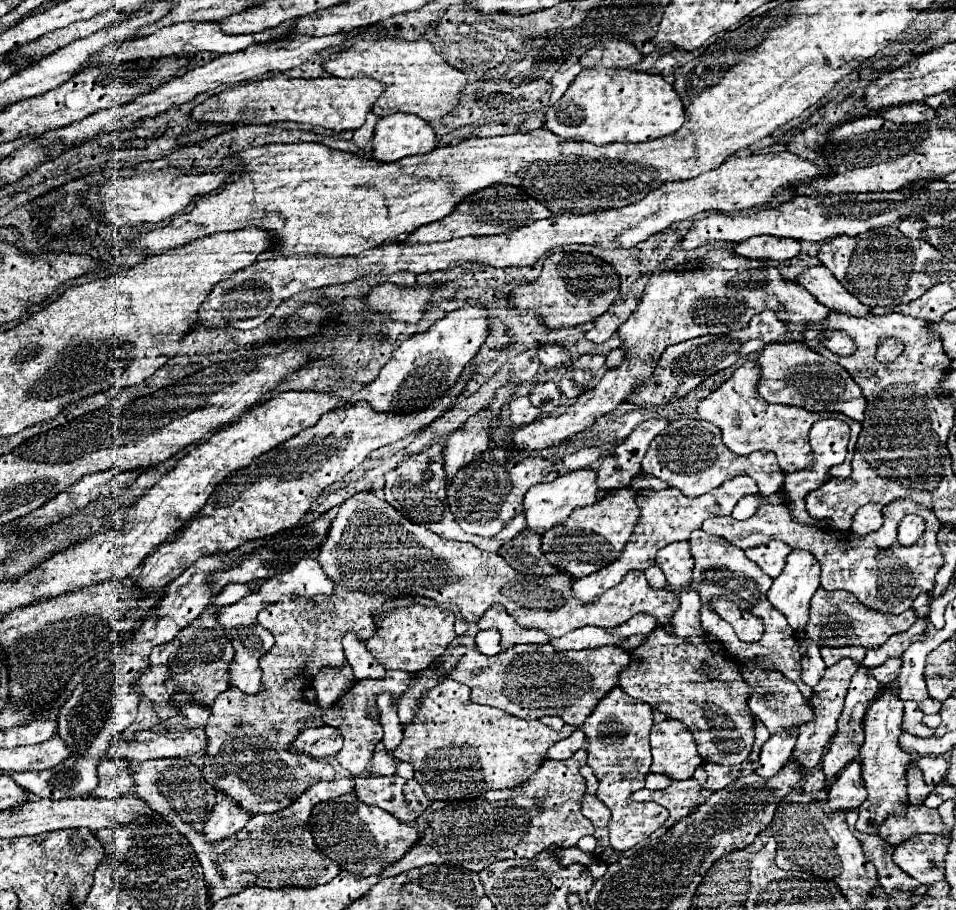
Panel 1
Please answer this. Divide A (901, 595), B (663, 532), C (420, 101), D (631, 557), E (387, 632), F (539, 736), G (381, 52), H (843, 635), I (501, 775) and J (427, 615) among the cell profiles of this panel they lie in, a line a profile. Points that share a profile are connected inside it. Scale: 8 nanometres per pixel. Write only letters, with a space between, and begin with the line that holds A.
A
B D
C G
E J
F I
H

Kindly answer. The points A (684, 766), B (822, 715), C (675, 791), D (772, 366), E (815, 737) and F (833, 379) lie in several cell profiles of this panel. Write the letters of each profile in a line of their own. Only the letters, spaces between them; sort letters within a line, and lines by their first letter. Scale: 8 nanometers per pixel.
A
B E
C
D F

